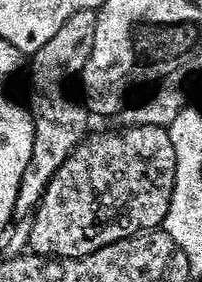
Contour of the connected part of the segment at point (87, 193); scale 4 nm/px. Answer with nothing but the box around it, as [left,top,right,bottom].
[29,125,176,259]

